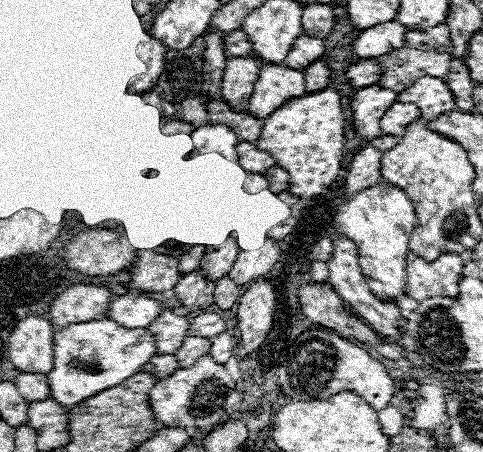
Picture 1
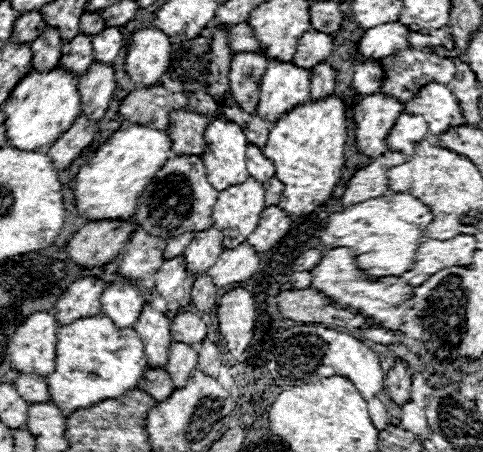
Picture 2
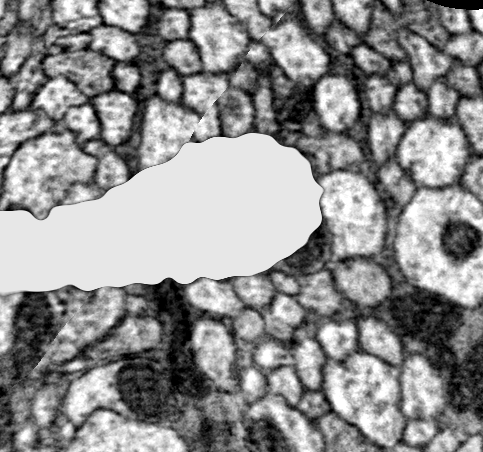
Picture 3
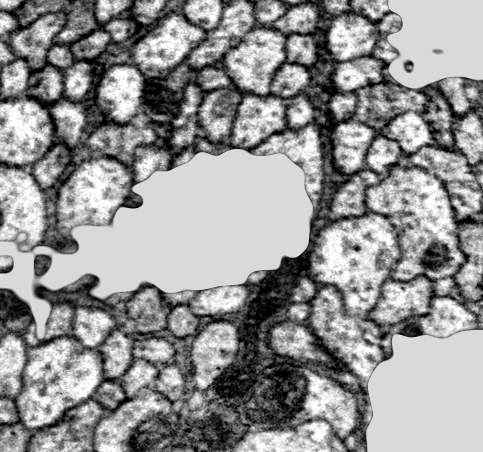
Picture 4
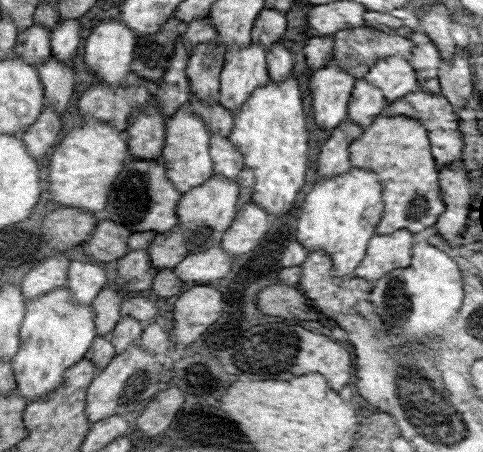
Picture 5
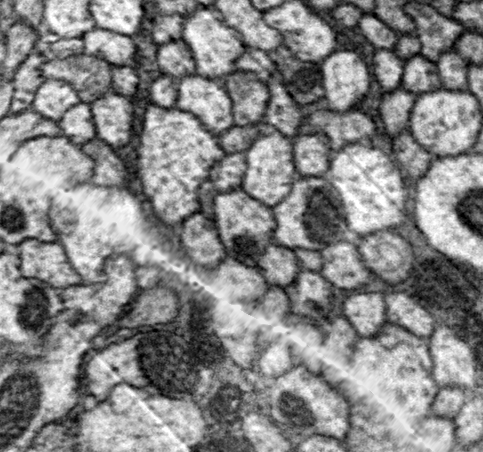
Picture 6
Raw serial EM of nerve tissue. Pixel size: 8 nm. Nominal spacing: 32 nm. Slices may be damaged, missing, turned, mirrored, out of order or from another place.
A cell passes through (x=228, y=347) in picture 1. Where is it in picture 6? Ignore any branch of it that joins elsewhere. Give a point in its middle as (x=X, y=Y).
(x=276, y=362)

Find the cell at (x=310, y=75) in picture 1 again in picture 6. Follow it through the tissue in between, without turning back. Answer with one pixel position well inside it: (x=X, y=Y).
(x=162, y=93)

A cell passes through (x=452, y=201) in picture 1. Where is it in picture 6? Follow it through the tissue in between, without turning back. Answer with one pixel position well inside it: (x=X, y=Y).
(x=17, y=208)

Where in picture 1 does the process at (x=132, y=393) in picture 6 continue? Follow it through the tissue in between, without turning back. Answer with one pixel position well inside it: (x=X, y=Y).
(x=340, y=438)

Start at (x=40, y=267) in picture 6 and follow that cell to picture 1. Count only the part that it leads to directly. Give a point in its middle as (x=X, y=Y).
(x=424, y=279)

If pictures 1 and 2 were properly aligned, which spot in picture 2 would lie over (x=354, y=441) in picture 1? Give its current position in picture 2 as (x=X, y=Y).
(x=345, y=426)

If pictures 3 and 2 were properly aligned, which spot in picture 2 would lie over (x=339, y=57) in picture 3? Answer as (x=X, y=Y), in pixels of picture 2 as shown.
(x=148, y=13)

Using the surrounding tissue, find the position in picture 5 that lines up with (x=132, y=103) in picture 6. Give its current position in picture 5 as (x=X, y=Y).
(x=310, y=77)

